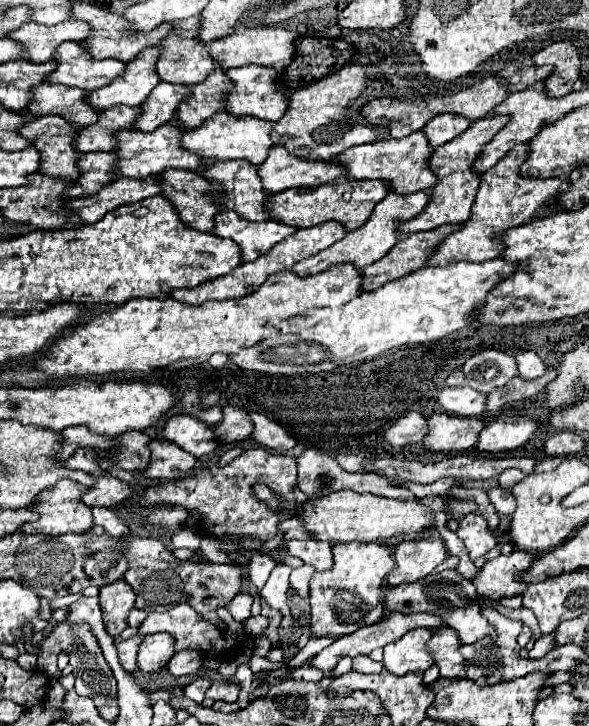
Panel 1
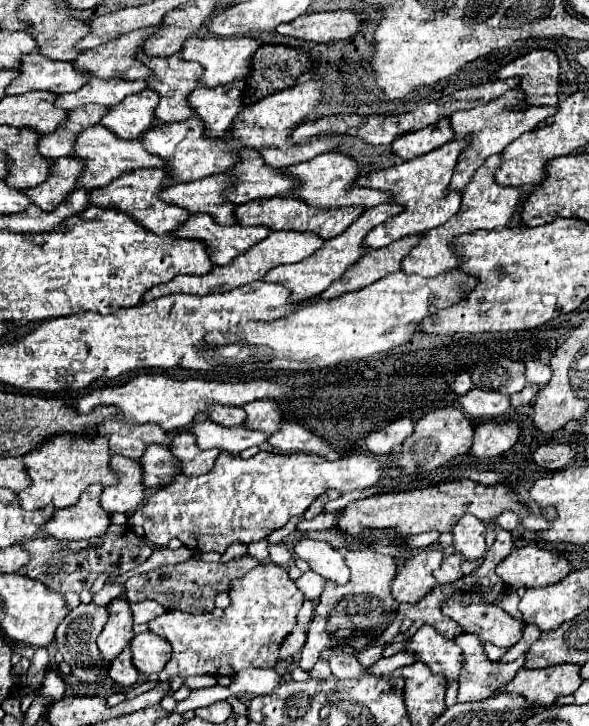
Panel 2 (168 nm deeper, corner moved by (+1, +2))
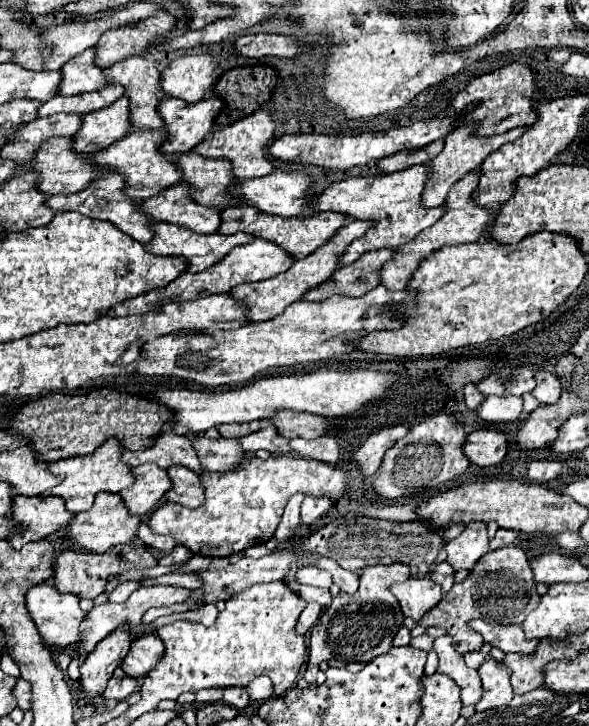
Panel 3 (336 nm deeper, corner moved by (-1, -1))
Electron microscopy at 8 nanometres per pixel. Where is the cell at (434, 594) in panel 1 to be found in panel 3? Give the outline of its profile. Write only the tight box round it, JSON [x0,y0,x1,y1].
[467,619,539,653]

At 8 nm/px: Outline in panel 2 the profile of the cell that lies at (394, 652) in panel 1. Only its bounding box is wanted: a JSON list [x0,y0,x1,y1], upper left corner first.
[407,624,463,680]

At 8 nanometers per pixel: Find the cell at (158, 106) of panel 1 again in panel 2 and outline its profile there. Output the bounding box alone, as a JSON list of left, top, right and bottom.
[99,88,157,140]

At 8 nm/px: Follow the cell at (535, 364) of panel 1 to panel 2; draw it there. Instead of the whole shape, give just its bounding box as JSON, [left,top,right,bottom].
[525,360,551,388]

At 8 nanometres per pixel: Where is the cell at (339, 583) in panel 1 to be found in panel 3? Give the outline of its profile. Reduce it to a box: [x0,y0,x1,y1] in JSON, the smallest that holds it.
[303,563,409,683]

